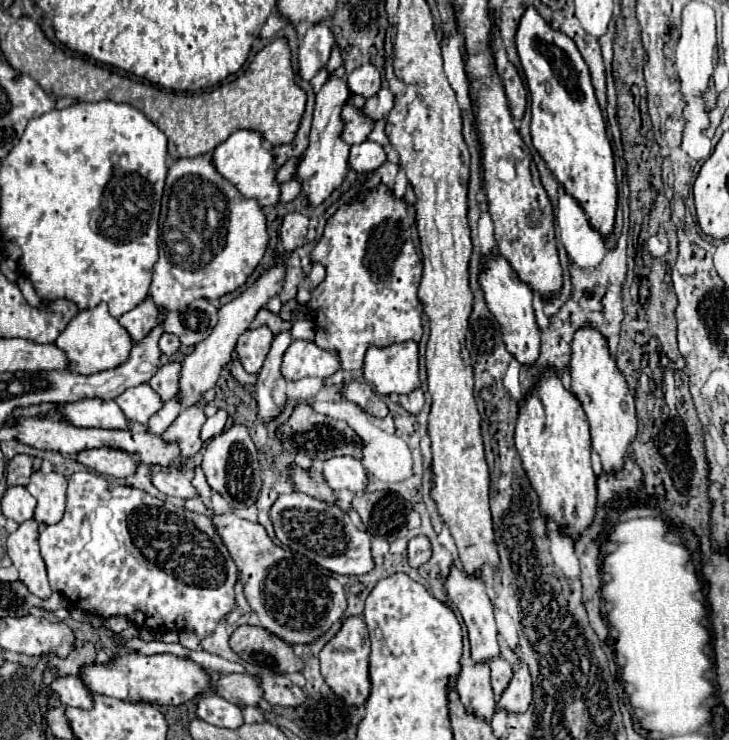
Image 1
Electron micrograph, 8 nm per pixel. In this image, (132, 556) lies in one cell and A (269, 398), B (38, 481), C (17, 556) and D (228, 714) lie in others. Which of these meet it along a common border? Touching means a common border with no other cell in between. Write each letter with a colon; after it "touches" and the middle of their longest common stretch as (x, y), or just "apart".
A: apart
B: touches (65, 506)
C: touches (44, 562)
D: apart

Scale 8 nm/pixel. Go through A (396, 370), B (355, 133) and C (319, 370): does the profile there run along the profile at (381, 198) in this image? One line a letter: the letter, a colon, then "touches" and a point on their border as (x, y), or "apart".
A: touches (385, 346)
B: apart
C: touches (329, 351)

